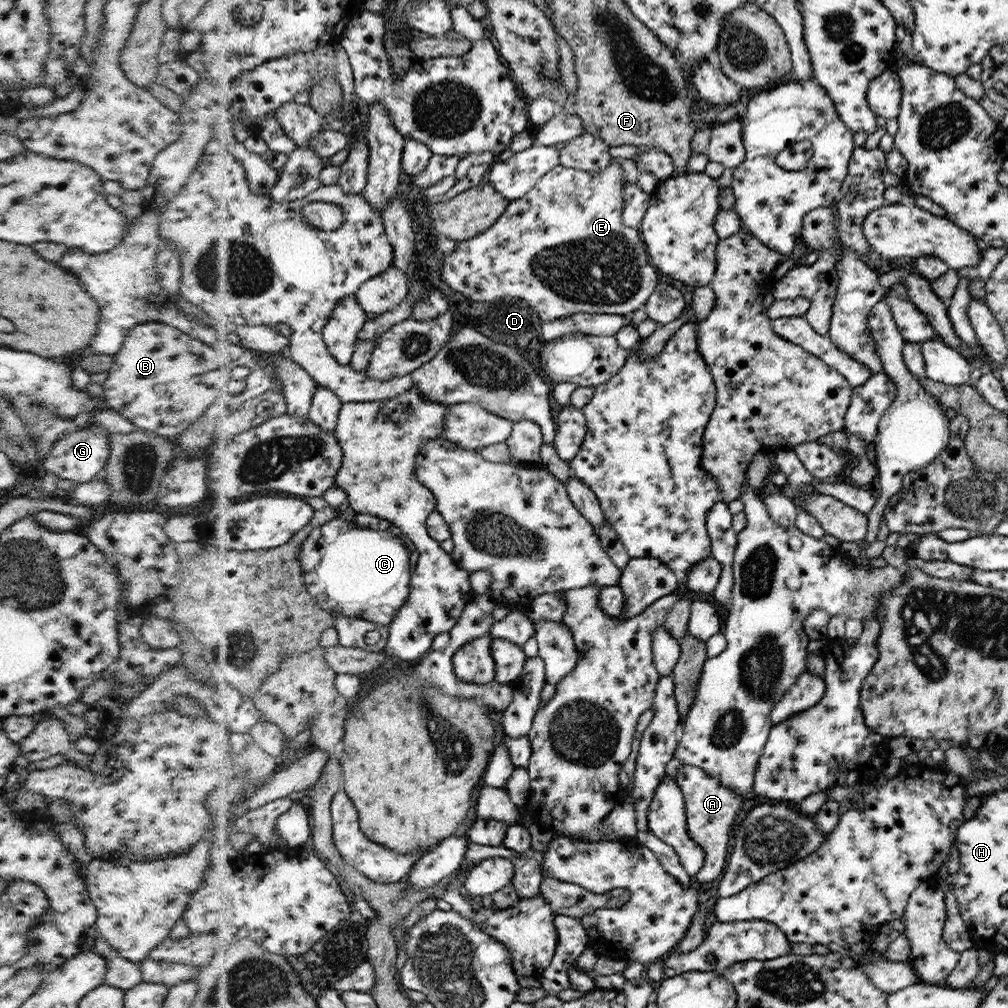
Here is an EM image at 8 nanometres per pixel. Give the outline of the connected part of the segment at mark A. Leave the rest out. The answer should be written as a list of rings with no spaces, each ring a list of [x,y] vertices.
[[[681,765],[674,778],[685,798],[688,836],[692,838],[692,842],[696,842],[703,848],[705,854],[704,866],[695,876],[696,882],[703,884],[712,882],[722,874],[722,868],[727,865],[728,852],[726,850],[728,846],[732,846],[730,832],[732,832],[734,818],[740,812],[742,798],[736,796],[724,783],[718,782],[718,778],[706,774],[700,766]]]

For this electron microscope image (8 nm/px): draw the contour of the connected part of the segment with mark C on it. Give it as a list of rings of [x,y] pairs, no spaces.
[[[340,517],[312,530],[302,543],[301,549],[302,568],[307,575],[310,590],[318,604],[332,614],[342,613],[342,616],[362,618],[390,626],[402,607],[406,607],[406,603],[410,601],[413,552],[393,532],[367,529],[360,526],[356,520],[347,521]]]

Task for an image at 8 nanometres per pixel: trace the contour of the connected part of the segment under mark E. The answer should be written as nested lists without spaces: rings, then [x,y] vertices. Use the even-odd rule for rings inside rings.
[[[613,159],[608,168],[597,172],[556,165],[530,192],[510,201],[501,219],[490,229],[460,242],[454,252],[445,253],[442,278],[472,300],[496,302],[506,297],[521,298],[536,310],[544,323],[576,313],[630,316],[630,312],[646,304],[657,288],[658,272],[650,264],[638,230],[622,222],[625,180],[621,161]]]

